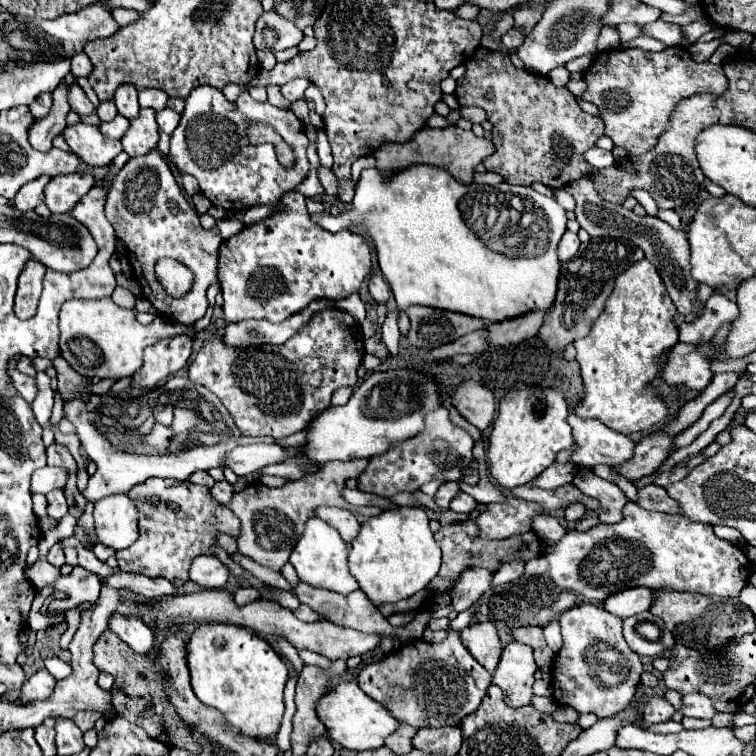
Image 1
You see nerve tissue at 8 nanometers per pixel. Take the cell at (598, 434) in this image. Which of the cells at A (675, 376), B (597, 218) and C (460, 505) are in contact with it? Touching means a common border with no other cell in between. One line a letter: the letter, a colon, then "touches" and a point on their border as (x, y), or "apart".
A: apart
B: apart
C: apart

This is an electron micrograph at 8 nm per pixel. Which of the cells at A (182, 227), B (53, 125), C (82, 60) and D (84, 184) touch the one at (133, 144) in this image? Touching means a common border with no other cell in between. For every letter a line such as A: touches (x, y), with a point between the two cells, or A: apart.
A: touches (144, 154)
B: apart
C: apart
D: apart

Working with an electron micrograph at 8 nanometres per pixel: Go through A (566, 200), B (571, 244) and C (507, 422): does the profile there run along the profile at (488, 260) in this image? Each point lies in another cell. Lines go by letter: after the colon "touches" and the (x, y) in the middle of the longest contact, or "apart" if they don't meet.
A: touches (559, 203)
B: touches (557, 246)
C: apart

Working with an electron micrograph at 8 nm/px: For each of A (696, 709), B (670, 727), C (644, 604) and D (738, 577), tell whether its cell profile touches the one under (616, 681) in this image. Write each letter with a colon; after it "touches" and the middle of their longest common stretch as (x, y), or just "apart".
A: apart
B: apart
C: touches (611, 613)
D: touches (593, 602)

